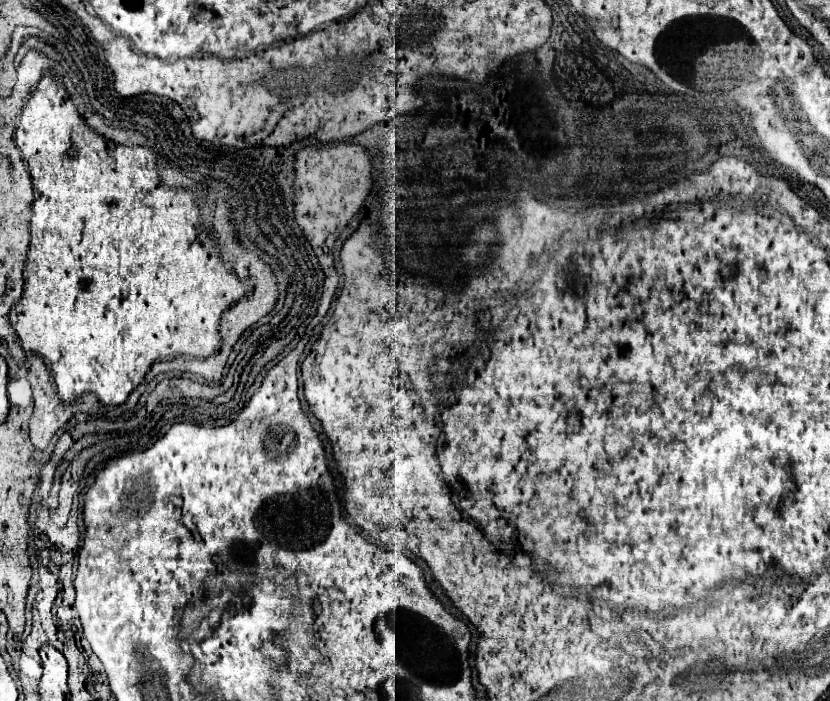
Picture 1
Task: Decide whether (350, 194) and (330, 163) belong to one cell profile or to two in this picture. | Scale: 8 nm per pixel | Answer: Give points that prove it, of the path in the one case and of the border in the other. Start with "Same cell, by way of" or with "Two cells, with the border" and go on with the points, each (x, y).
Same cell, by way of (330, 171)

